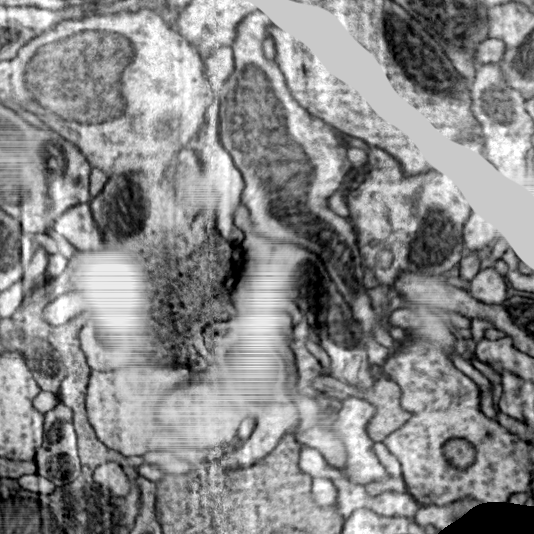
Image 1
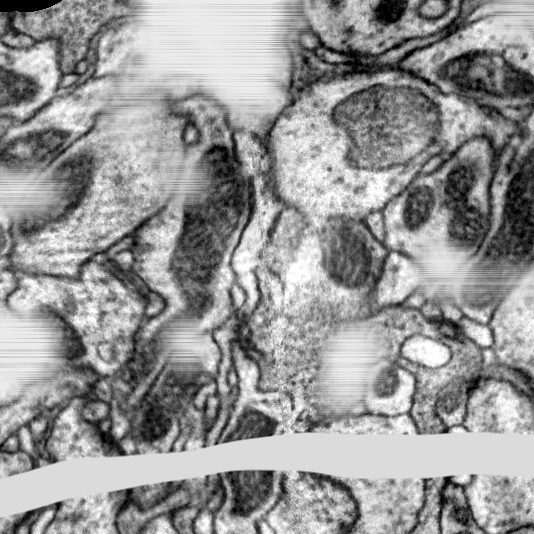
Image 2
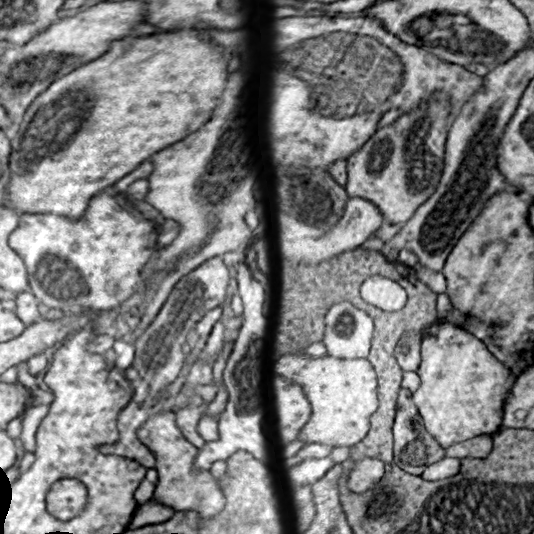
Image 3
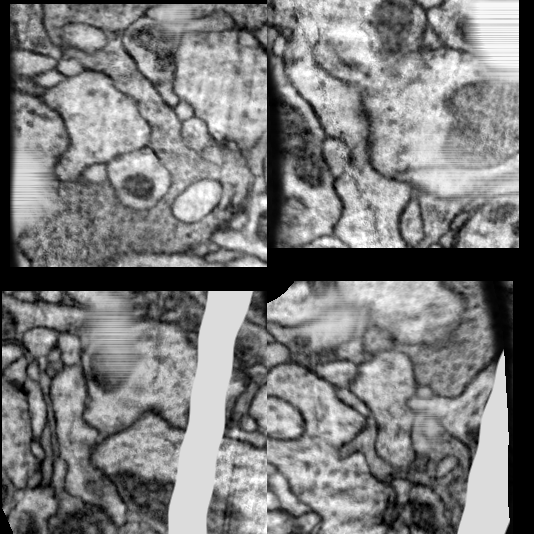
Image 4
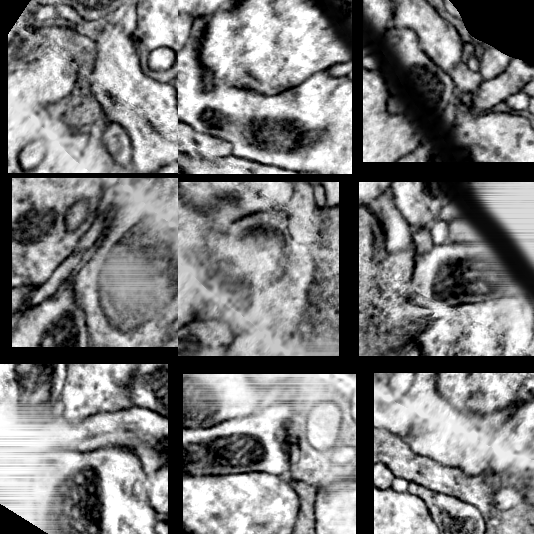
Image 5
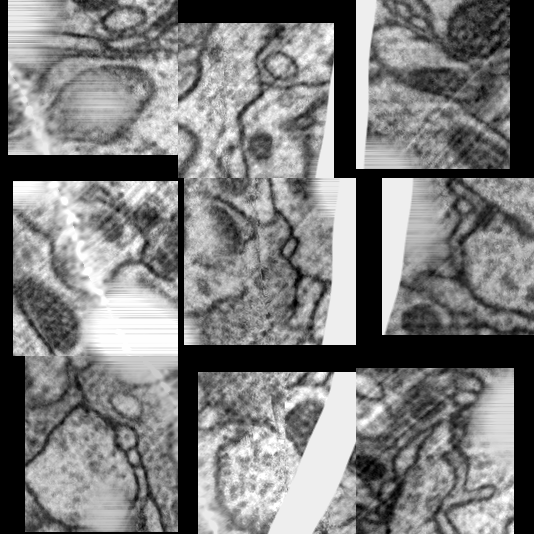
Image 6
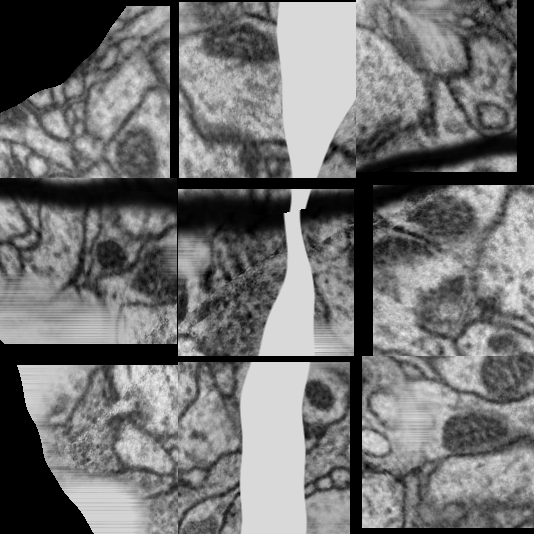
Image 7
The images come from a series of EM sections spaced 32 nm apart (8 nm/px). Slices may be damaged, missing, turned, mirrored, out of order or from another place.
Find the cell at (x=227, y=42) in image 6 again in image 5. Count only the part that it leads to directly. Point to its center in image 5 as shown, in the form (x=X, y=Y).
(x=148, y=108)

